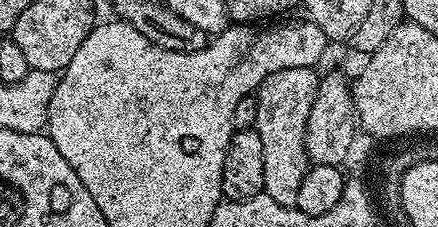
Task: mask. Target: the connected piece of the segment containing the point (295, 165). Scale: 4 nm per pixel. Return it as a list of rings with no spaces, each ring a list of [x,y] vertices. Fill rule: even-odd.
[[[291,67],[287,71],[275,71],[275,75],[268,77],[255,94],[259,107],[255,137],[263,143],[263,192],[284,209],[296,206],[303,175],[307,175],[311,164],[305,136],[307,115],[311,115],[318,80],[316,68]]]

